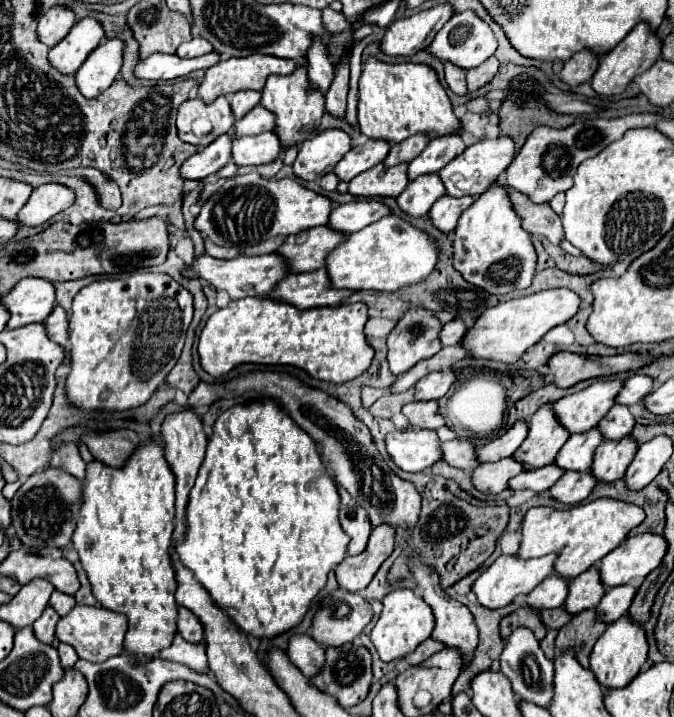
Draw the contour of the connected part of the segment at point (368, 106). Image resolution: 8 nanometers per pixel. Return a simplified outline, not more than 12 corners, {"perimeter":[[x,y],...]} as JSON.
{"perimeter":[[363,64],[359,130],[397,144],[461,132],[423,64]]}

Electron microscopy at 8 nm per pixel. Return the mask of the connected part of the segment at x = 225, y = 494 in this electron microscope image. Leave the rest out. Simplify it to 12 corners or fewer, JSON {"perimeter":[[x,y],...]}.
{"perimeter":[[269,398],[213,426],[183,566],[241,632],[301,624],[339,492]]}

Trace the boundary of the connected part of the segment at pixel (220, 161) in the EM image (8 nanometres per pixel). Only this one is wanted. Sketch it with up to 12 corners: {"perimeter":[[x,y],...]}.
{"perimeter":[[231,136],[189,156],[181,164],[183,180],[203,180],[231,162]]}

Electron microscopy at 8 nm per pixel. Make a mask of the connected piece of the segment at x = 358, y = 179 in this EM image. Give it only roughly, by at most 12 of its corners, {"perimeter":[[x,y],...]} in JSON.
{"perimeter":[[377,164],[349,182],[349,194],[397,198],[407,164]]}

